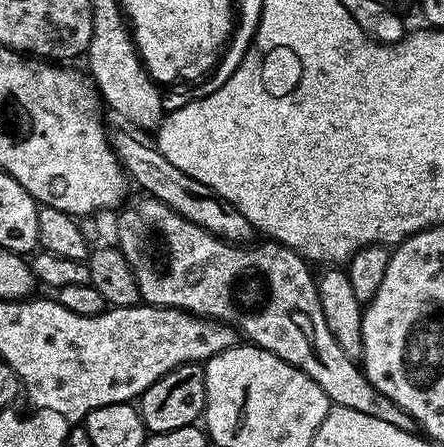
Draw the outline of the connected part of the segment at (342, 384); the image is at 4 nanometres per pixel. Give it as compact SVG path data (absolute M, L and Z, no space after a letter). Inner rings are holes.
M129 198L128 204L127 208L122 207L117 214L117 246L135 274L144 303L187 310L199 317L225 322L242 335L244 333L249 336L248 339L254 345L273 352L299 371L305 372L323 389L325 396L334 405L365 412L365 416L377 416L377 420L385 420L385 424L393 424L393 428L409 431L416 429L413 419L400 406L393 404L393 400L374 390L356 359L345 356L345 352L341 352L341 344L333 340L333 332L329 332L329 324L325 324L325 316L321 312L317 278L315 274L311 275L312 267L306 258L270 240L259 240L263 242L256 241L254 244L226 242L224 238L213 236L208 230L185 220L155 198Z

